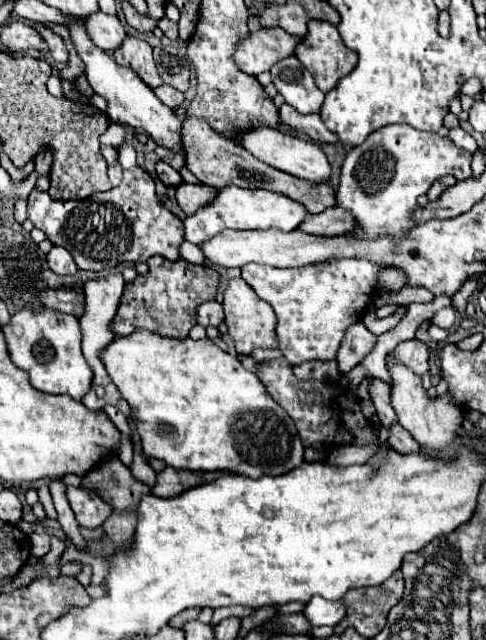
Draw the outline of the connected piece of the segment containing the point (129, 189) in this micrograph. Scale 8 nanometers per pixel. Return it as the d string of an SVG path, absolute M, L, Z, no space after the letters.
M140 166L123 170L122 184L118 188L96 192L86 200L60 202L52 200L48 192L34 190L28 198L28 218L52 244L66 248L80 270L92 272L114 270L122 262L146 262L156 254L176 260L180 258L178 246L184 240L182 220L158 202L156 184Z

